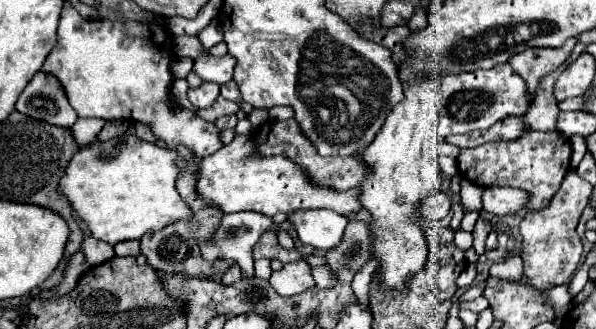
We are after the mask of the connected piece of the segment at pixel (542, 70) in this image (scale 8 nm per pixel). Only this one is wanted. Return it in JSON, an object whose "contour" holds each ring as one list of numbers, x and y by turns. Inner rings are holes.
{"contour":[[576,38,566,40,560,48,528,48,520,54,514,54,508,62,528,82,528,88,534,94,540,78,556,70,570,56,574,44]]}

